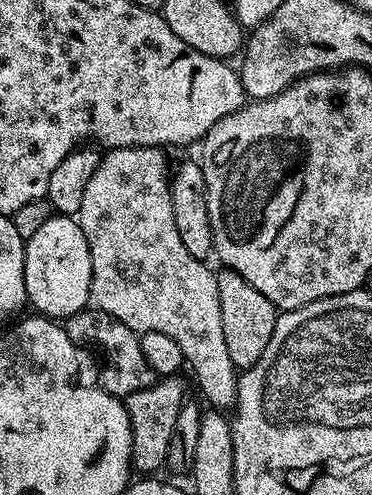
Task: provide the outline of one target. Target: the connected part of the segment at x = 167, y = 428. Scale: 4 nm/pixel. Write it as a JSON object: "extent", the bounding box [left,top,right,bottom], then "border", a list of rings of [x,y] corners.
{"extent":[125,376,188,476],"border":[[[162,376],[148,388],[125,395],[134,449],[130,465],[139,475],[154,476],[159,473],[158,469],[166,466],[168,444],[172,444],[172,432],[176,429],[176,416],[180,416],[188,401],[186,386],[180,379],[178,376]]]}

